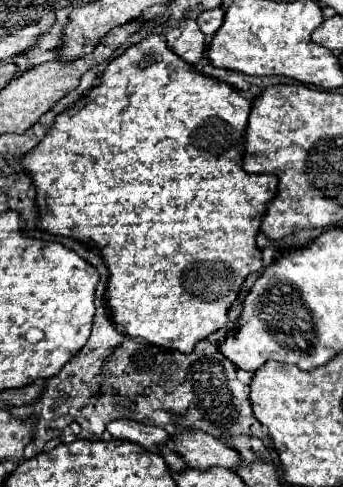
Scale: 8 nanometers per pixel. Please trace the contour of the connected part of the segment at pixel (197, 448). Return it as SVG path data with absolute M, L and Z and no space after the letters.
M177 428L173 442L175 442L175 450L183 456L183 460L191 468L209 470L219 466L219 468L235 470L241 466L241 456L235 448L229 448L227 444L205 432L185 434L183 428Z

